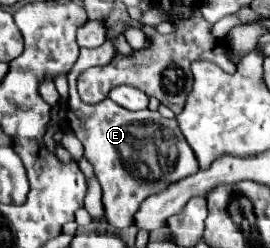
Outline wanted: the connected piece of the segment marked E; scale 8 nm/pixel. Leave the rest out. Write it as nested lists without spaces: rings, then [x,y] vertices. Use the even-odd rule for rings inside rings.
[[[111,40],[93,50],[81,48],[75,66],[67,74],[69,78],[67,120],[71,132],[81,140],[85,148],[85,158],[91,162],[95,178],[103,188],[103,210],[107,222],[115,228],[127,228],[131,226],[135,212],[139,210],[141,202],[147,196],[161,192],[163,188],[185,176],[191,176],[193,172],[199,170],[199,166],[197,158],[193,156],[193,150],[189,150],[189,144],[179,130],[177,120],[167,120],[159,112],[151,110],[131,112],[121,108],[113,100],[103,100],[99,104],[85,104],[79,98],[75,86],[77,76],[89,66],[99,66],[101,60],[113,60],[115,52],[117,50]],[[131,170],[147,170],[147,180],[141,178],[139,174],[133,176]]]

